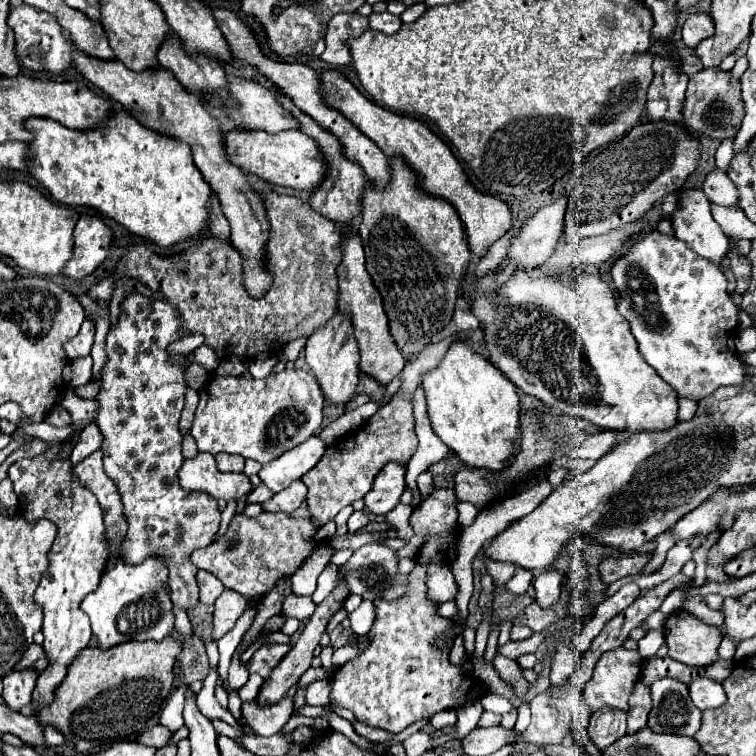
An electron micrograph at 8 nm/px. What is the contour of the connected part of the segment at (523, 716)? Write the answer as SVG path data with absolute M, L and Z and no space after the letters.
M522 703L517 709L517 720L514 726L514 732L521 733L529 726L531 722L531 712L526 711L526 703Z

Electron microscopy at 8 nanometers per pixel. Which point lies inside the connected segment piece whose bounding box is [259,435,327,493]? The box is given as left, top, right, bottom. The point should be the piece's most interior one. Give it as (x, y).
(278, 474)

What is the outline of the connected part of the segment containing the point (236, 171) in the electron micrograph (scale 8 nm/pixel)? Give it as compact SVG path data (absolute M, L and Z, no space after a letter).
M79 49L73 51L73 61L79 69L79 73L89 79L93 85L103 89L113 101L121 103L125 111L137 119L141 125L145 125L151 131L157 131L161 135L179 139L191 147L193 161L213 193L217 195L223 215L227 217L231 225L231 245L241 251L243 259L243 285L247 287L249 297L263 297L269 291L271 285L271 273L267 271L267 259L265 259L265 247L269 241L269 221L265 213L263 199L259 193L255 193L247 181L247 175L229 161L225 153L225 137L219 127L219 121L205 109L205 105L191 93L187 93L173 73L165 69L145 69L141 73L135 73L127 69L119 61L101 61L87 57Z

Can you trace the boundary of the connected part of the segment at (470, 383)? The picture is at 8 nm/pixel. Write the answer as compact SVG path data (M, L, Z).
M453 343L441 365L423 375L423 389L427 393L427 413L435 435L469 467L501 471L505 469L519 451L521 445L521 425L519 425L519 395L515 385L491 363L487 363L473 347L463 343Z

